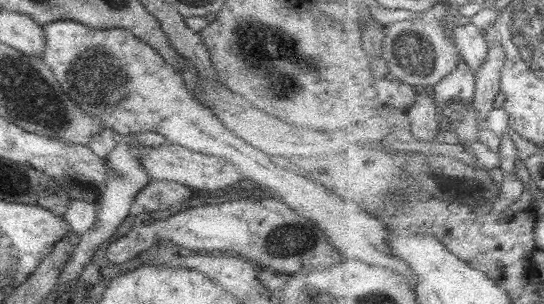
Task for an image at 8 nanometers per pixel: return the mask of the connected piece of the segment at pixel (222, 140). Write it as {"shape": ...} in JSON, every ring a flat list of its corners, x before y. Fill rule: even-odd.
{"shape":[[56,20,43,27,45,46,41,60,53,73,60,89,80,111,100,120,106,129,126,136,146,131,160,133,170,144,181,145,190,151,224,158,238,167,244,179,254,179,274,193,272,199,282,201,290,209,298,209,306,219,318,223,330,245,346,257,356,257,370,265,394,261,398,273,410,277,410,287,419,282,406,261,390,253,386,227,352,201,340,201,330,189,314,181,276,167,262,151,250,147,232,135,210,108,200,104,184,86,182,75,165,61,151,45,122,28,94,29,74,20],[364,241,364,251,362,249],[396,257,396,259,392,259]]}

